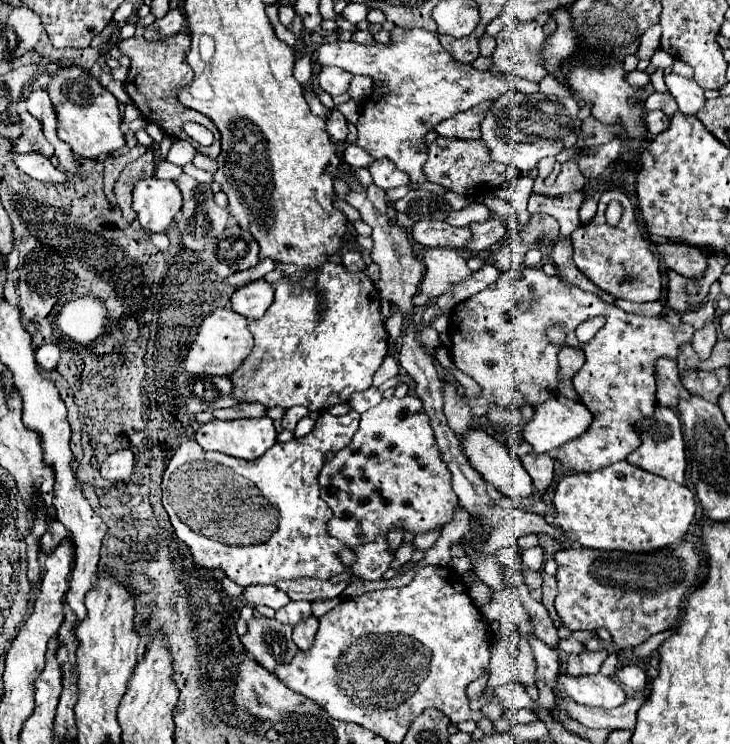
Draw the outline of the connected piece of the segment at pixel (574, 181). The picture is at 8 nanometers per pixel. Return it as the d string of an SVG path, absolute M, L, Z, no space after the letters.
M580 155L566 161L562 165L560 175L556 177L556 181L550 187L544 187L544 183L540 179L536 179L534 181L534 193L536 195L546 195L546 197L560 197L560 195L570 193L570 191L580 191L584 187L586 179L578 171L578 159L580 159Z

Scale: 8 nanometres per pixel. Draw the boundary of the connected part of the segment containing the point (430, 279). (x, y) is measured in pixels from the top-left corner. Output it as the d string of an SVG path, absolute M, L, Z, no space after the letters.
M450 247L428 249L424 255L426 273L420 285L420 293L416 295L416 305L422 307L430 299L436 299L444 291L452 289L454 283L470 277L470 269L466 267L466 259Z

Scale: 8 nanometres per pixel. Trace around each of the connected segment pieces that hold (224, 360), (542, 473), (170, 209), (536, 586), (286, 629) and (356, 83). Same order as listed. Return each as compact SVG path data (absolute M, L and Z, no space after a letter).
M218 307L218 309L210 311L204 317L204 321L200 323L198 333L188 349L188 355L182 361L182 367L192 375L204 373L204 375L226 377L246 359L246 355L252 351L252 347L254 347L254 339L246 327L246 319L242 315L238 315L236 311L232 311L230 307Z
M528 453L522 457L524 469L532 477L532 483L536 491L546 491L554 481L554 459L548 453Z
M158 177L142 179L132 189L136 219L148 233L162 233L182 207L182 195L174 181Z
M526 569L524 575L526 575L526 585L530 587L530 595L532 595L536 601L540 601L540 597L542 597L542 589L540 589L542 577L540 577L540 573L532 573L532 571Z
M252 617L246 635L240 637L246 651L268 671L292 661L298 647L292 641L292 627L268 617Z
M356 75L356 77L350 81L350 85L348 85L348 95L350 95L350 99L354 99L354 101L364 101L364 99L370 97L370 93L372 93L372 81L370 81L370 77Z

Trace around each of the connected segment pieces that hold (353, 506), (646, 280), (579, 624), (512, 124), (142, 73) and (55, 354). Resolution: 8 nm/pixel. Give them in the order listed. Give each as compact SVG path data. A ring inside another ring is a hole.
M414 395L382 399L376 407L362 413L360 427L348 447L336 453L336 457L324 465L320 477L322 499L332 509L334 517L328 521L328 533L336 537L344 547L366 545L378 535L386 535L390 529L404 529L406 533L428 533L442 529L454 519L458 509L458 497L452 491L452 473L442 461L440 447L430 429L428 415L422 401Z
M618 189L604 191L598 201L596 217L588 225L580 225L572 235L572 247L574 247L574 263L576 267L602 291L618 297L628 299L634 303L646 303L646 301L658 301L662 293L660 283L660 261L652 253L648 241L642 237L636 211L630 201L630 197ZM610 201L618 201L622 205L622 219L618 225L608 225L604 213Z
M682 541L672 549L662 549L656 553L622 553L622 551L596 551L584 547L568 547L568 549L560 549L554 555L554 561L558 565L558 571L554 575L558 583L558 595L554 605L562 623L572 631L574 629L596 631L604 627L612 633L614 645L622 651L644 643L648 637L656 633L676 627L678 617L682 613L680 605L698 579L698 567L702 557L694 549L694 543Z
M508 91L492 101L484 123L480 123L480 139L488 145L492 161L516 167L522 173L530 173L536 169L540 159L558 155L562 149L568 149L576 143L582 123L578 119L578 109L580 107L572 95L554 97L544 93L522 95L518 91Z
M176 33L164 41L146 41L144 37L130 37L118 43L118 49L122 55L130 57L130 77L124 83L126 93L130 95L130 99L134 101L134 105L140 109L142 117L146 121L152 121L156 125L160 125L160 129L176 139L190 139L182 125L186 121L196 121L200 125L204 125L206 129L210 129L214 133L214 143L210 147L202 147L198 145L194 139L190 139L190 145L196 147L200 153L208 155L210 159L216 159L220 153L220 133L216 129L216 125L208 119L202 117L200 113L186 109L178 103L178 93L184 85L188 85L188 81L192 81L192 69L186 65L186 55L190 49L190 35L186 33Z
M42 345L36 349L36 361L40 371L52 371L60 359L60 347L58 345Z

